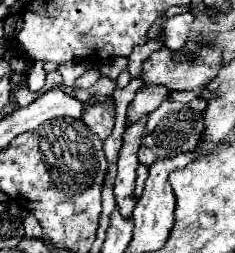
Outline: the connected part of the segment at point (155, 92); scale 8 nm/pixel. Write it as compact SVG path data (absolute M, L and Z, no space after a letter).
M144 86L140 90L136 90L136 96L134 100L128 104L128 124L136 122L140 114L146 114L146 112L154 112L168 96L168 90L164 86Z

